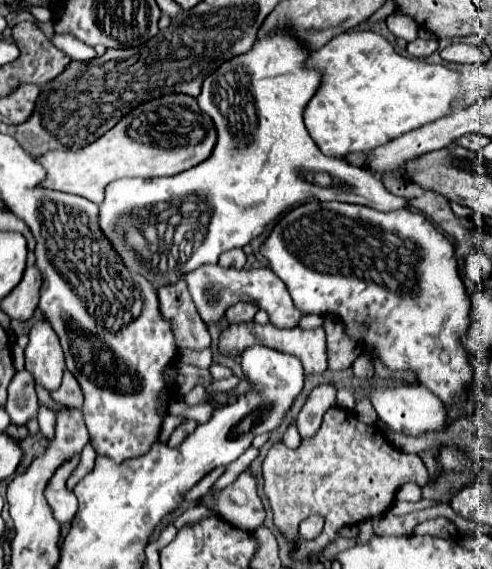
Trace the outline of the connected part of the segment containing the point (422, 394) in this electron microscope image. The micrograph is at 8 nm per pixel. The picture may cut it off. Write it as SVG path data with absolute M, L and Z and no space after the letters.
M400 385L400 387L388 387L388 389L370 389L370 391L350 391L340 389L338 391L338 407L354 409L360 395L368 395L378 417L386 421L396 433L402 435L424 435L428 431L442 431L446 427L446 409L440 397L436 397L430 389L420 385Z

